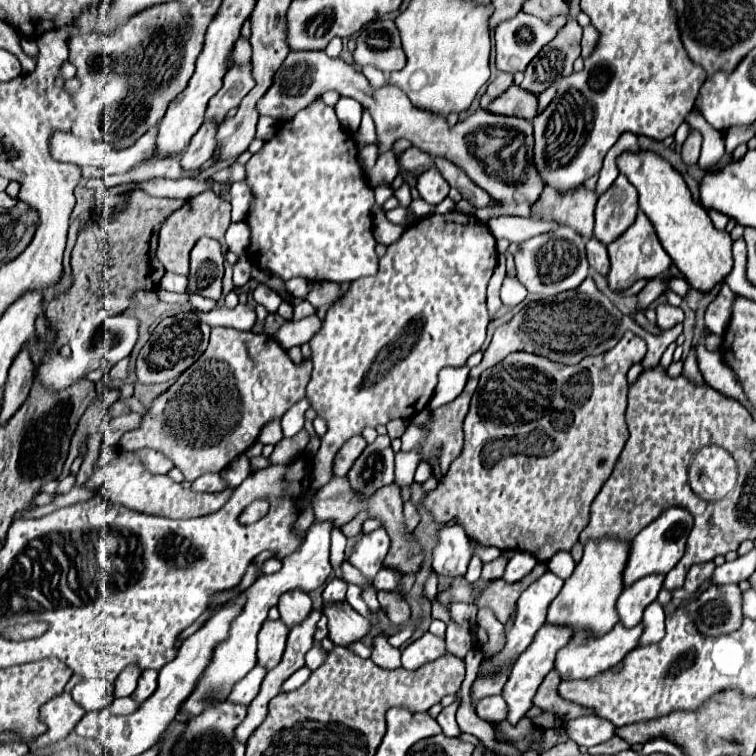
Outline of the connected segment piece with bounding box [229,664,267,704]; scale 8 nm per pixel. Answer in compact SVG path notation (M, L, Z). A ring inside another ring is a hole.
M257 664L255 670L251 670L251 674L247 674L247 678L243 678L243 682L239 682L239 686L235 686L235 690L231 690L229 700L235 704L251 704L251 700L259 694L265 674L267 674L267 670L263 670L263 666Z

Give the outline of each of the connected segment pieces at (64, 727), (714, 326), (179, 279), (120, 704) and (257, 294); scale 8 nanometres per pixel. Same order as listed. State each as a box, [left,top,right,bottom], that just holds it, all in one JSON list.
[[31,692,85,750],[705,284,735,336],[159,272,188,293],[109,696,137,716],[253,284,283,312]]

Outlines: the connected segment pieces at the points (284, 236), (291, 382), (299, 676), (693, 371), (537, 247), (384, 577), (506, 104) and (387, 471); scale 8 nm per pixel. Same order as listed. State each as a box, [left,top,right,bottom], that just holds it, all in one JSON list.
[[245,100,377,282],[117,328,311,482],[283,666,311,692],[683,350,703,384],[515,226,589,296],[371,570,399,592],[487,86,537,120],[347,436,395,498]]

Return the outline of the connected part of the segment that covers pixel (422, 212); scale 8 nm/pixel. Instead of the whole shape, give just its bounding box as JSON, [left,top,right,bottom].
[409,196,435,216]

